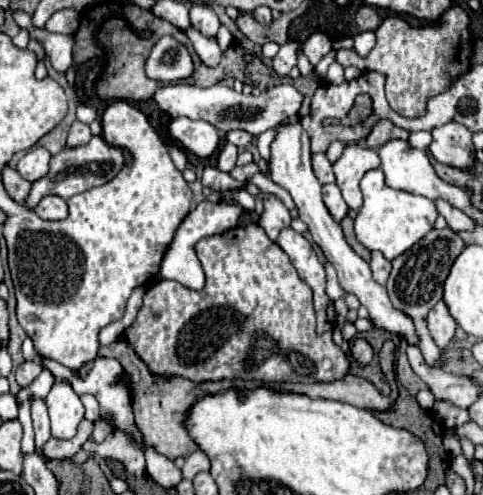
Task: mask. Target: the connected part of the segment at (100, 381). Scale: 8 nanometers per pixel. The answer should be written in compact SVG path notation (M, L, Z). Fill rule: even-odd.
M41 358L41 364L51 370L51 374L57 378L57 380L67 380L73 390L81 396L83 392L89 392L97 398L99 406L101 406L101 418L105 418L107 422L111 422L111 426L115 428L121 428L121 430L127 430L137 442L141 442L141 436L139 436L139 430L133 426L133 412L131 412L131 396L129 396L129 386L125 382L125 370L123 366L113 360L113 358L95 358L95 364L93 368L89 370L89 374L85 378L75 378L71 376L71 370L61 366L59 362L51 360L51 358Z

